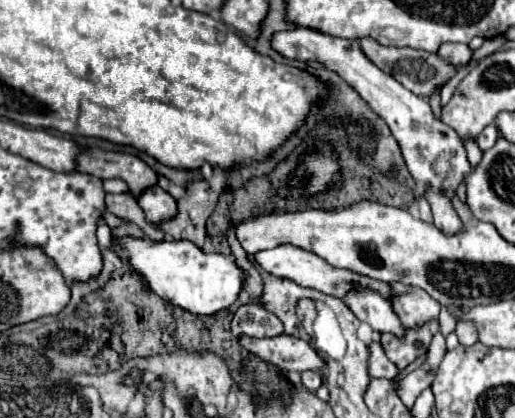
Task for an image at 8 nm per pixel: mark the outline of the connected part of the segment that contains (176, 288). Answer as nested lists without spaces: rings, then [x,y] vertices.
[[[122,237],[118,243],[128,253],[130,265],[146,277],[146,283],[154,293],[194,315],[214,315],[220,309],[228,309],[246,283],[244,271],[236,261],[222,253],[204,253],[190,241],[148,243],[144,239]]]

